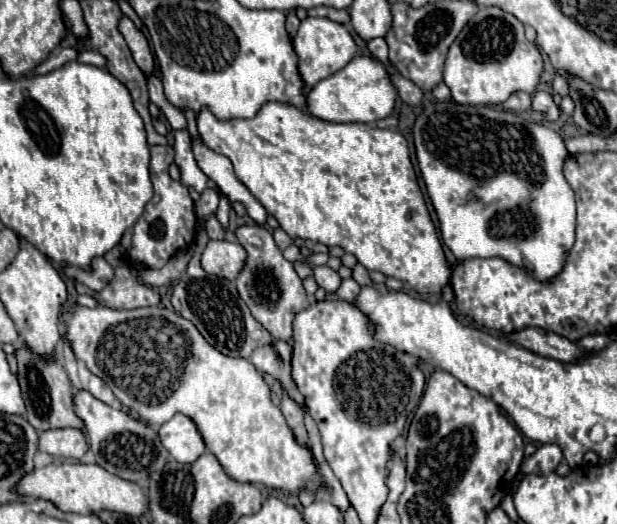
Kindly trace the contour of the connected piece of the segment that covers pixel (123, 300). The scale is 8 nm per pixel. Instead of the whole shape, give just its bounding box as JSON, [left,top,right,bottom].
[74,267,159,309]

